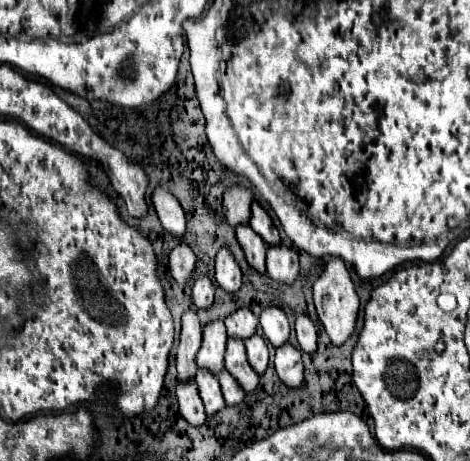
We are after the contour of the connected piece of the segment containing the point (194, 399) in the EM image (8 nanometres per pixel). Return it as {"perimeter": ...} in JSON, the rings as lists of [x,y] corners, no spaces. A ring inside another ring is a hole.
{"perimeter":[[[194,379],[178,381],[176,383],[176,397],[180,403],[180,413],[190,425],[200,427],[202,423],[206,423],[204,405],[202,405],[202,399],[198,395],[198,385]]]}

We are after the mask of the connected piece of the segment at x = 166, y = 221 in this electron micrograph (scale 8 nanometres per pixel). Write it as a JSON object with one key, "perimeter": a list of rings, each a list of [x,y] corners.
{"perimeter":[[[156,187],[152,193],[152,203],[154,209],[160,217],[160,223],[168,233],[174,237],[182,237],[186,231],[186,215],[178,203],[178,199],[166,189],[166,187]]]}

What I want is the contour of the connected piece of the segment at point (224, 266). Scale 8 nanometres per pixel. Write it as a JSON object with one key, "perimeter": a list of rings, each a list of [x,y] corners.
{"perimeter":[[[222,247],[216,255],[216,281],[228,293],[236,293],[242,283],[242,269],[226,247]]]}

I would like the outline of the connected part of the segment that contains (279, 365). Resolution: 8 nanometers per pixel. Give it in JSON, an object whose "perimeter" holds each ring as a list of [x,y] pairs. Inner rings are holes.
{"perimeter":[[[284,343],[282,347],[276,349],[276,357],[274,357],[274,367],[278,377],[288,385],[288,387],[300,387],[304,381],[304,367],[302,367],[302,357],[300,351],[290,345]]]}

